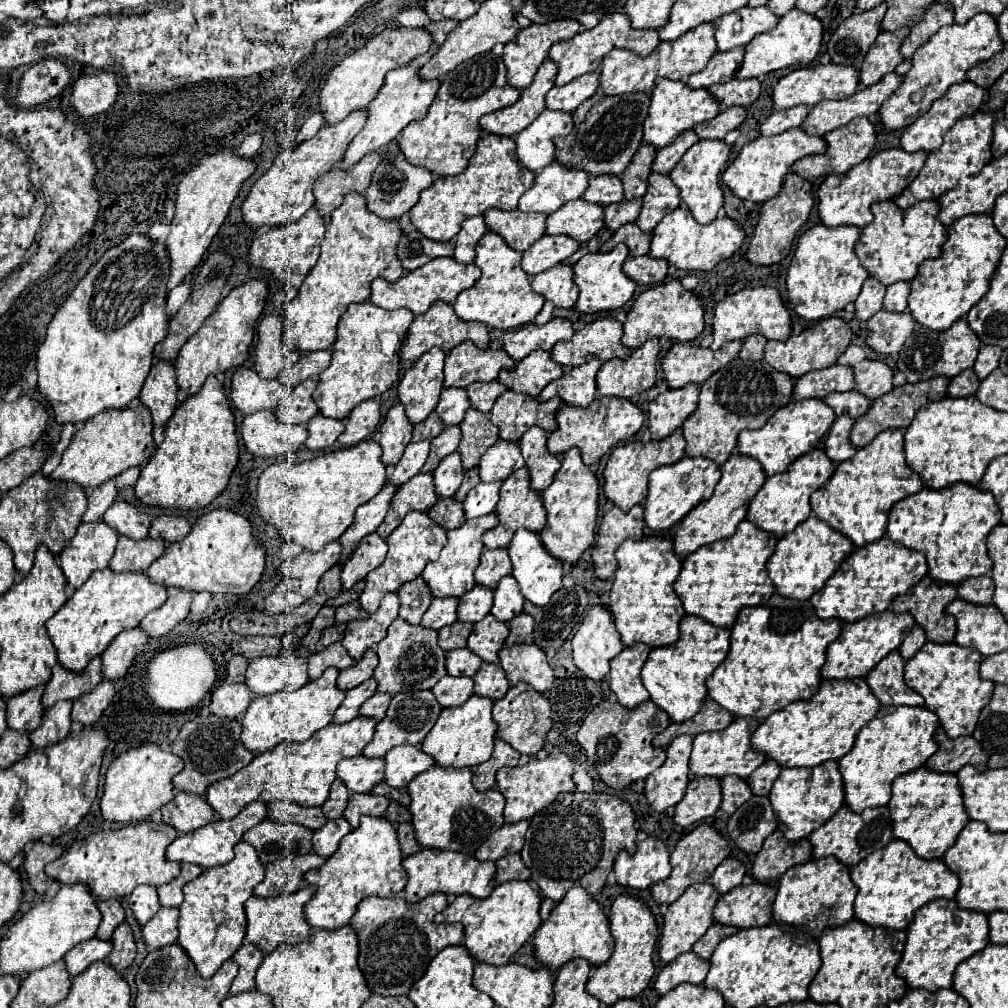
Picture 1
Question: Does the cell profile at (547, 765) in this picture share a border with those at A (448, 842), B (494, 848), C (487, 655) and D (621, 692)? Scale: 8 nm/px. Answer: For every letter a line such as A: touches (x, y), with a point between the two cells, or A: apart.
A: touches (504, 803)
B: touches (517, 821)
C: apart
D: apart

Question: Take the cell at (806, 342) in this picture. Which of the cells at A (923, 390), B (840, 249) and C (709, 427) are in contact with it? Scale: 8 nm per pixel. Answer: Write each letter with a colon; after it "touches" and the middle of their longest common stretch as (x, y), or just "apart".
A: apart
B: touches (827, 317)
C: touches (778, 370)

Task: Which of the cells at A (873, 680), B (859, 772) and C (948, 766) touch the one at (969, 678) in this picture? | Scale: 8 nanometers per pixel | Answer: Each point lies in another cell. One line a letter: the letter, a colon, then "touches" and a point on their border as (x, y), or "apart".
A: touches (912, 688)
B: touches (935, 714)
C: touches (952, 738)

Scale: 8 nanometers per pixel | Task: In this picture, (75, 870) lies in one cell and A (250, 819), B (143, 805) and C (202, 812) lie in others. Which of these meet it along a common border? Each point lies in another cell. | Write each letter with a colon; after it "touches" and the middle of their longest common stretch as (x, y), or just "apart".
A: touches (166, 850)
B: touches (136, 821)
C: touches (171, 826)

